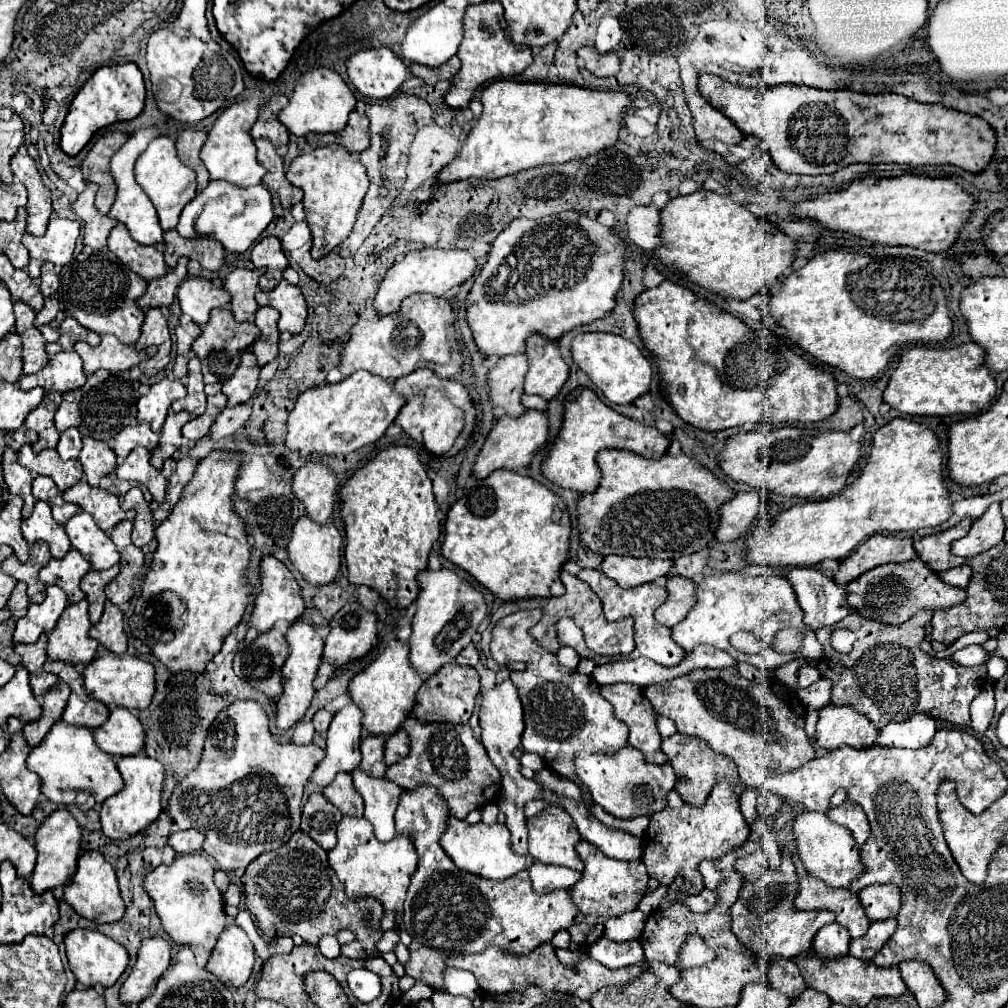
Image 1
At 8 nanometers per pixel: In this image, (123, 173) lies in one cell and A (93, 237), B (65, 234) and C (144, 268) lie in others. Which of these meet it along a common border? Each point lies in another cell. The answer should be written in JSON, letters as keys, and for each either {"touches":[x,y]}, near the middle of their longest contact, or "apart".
{"A":{"touches":[112,218]},"B":"apart","C":{"touches":[136,240]}}

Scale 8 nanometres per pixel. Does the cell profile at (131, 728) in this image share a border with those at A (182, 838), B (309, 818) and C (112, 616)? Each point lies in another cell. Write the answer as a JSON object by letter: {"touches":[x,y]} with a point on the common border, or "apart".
{"A":"apart","B":"apart","C":"apart"}

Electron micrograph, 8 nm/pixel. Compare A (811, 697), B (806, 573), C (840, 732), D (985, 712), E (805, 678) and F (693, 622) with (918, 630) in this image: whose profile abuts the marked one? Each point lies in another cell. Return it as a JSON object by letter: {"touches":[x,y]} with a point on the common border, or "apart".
{"A":{"touches":[830,689]},"B":{"touches":[837,622]},"C":{"touches":[858,712]},"D":{"touches":[971,702]},"E":{"touches":[818,670]},"F":{"touches":[820,644]}}

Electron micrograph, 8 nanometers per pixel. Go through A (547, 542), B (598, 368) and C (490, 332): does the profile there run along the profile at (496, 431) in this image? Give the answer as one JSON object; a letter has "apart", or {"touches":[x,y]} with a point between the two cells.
{"A":{"touches":[493,472]},"B":"apart","C":"apart"}

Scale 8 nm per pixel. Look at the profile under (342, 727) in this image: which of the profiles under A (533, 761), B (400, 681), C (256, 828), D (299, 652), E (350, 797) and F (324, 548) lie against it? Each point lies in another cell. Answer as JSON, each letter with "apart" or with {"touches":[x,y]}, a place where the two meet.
{"A":"apart","B":{"touches":[361,715]},"C":{"touches":[317,764]},"D":"apart","E":{"touches":[335,776]},"F":"apart"}

